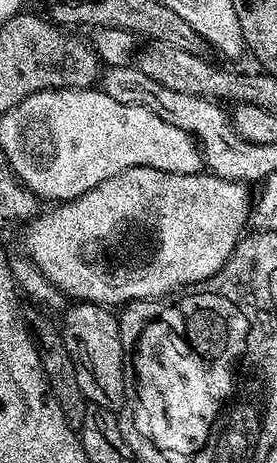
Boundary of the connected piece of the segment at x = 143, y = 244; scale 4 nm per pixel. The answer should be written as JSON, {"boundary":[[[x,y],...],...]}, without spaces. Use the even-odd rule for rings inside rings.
{"boundary":[[[127,168],[114,178],[106,178],[106,182],[98,182],[86,194],[71,202],[60,202],[55,205],[53,212],[41,211],[23,225],[24,248],[32,261],[32,265],[51,282],[56,291],[65,297],[73,296],[71,299],[86,304],[103,304],[105,306],[117,306],[116,304],[128,304],[131,300],[143,300],[149,302],[167,297],[171,288],[184,288],[187,284],[200,284],[211,281],[212,277],[223,268],[224,263],[232,257],[236,245],[240,243],[245,235],[246,225],[250,220],[250,213],[254,203],[253,193],[248,193],[249,185],[239,180],[223,180],[209,174],[207,171],[191,172],[190,174],[178,174],[177,172],[160,172],[156,168]],[[156,232],[160,232],[160,253],[156,260],[152,260],[152,247],[156,244]]]}

